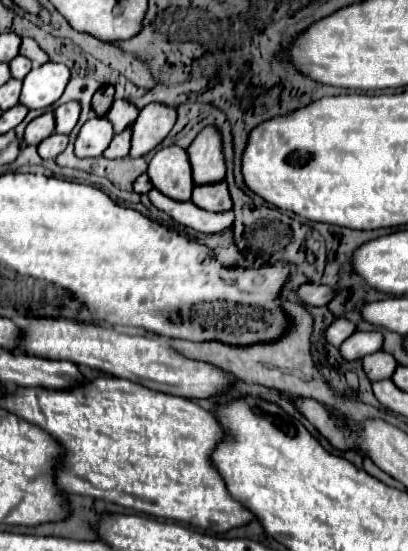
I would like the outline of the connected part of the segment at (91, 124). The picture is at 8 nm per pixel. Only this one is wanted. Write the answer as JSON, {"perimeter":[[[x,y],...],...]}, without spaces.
{"perimeter":[[[95,116],[83,124],[75,142],[75,154],[79,158],[101,156],[111,144],[113,136],[113,124],[105,116]]]}

